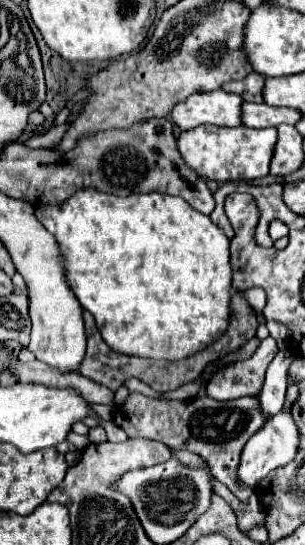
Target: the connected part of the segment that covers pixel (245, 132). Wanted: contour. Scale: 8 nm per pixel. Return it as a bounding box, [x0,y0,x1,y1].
[178,126,278,182]

